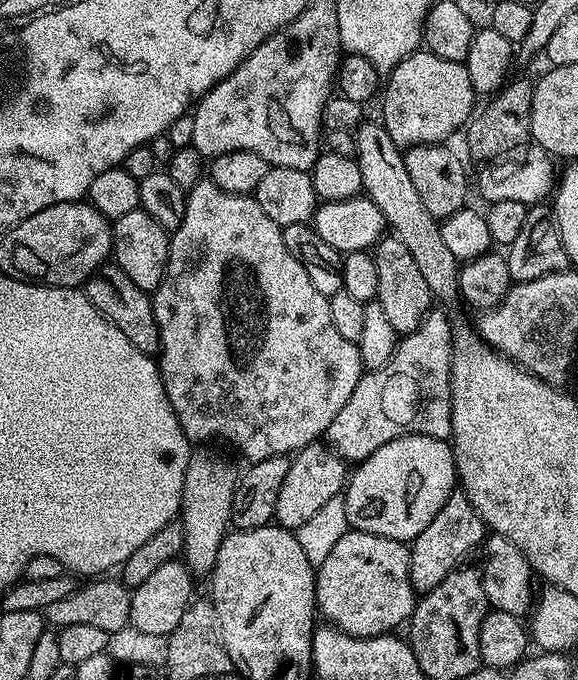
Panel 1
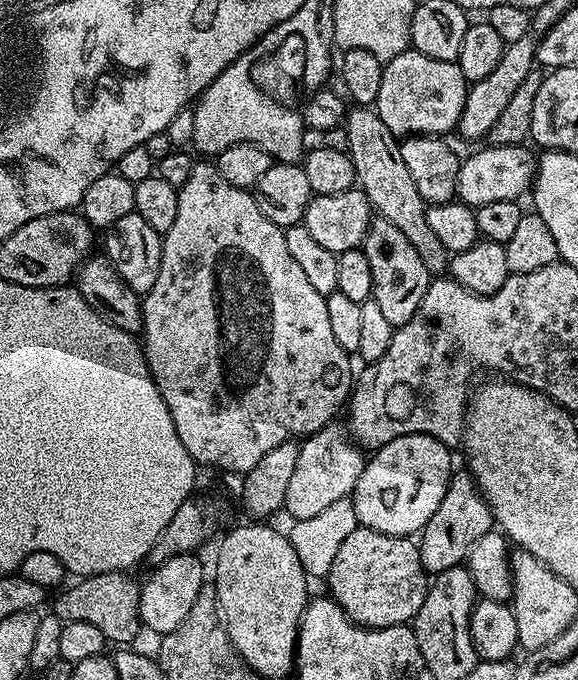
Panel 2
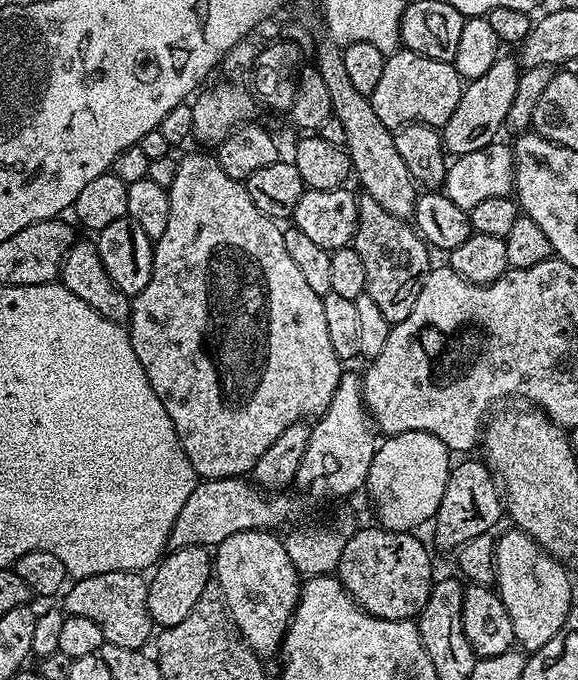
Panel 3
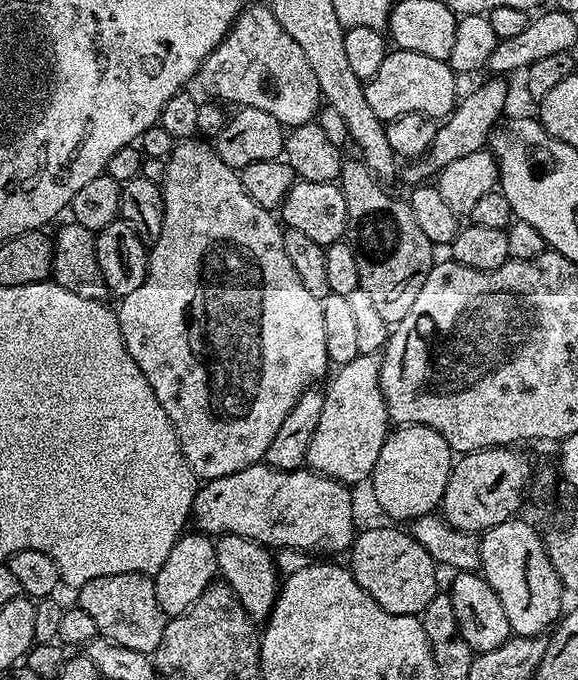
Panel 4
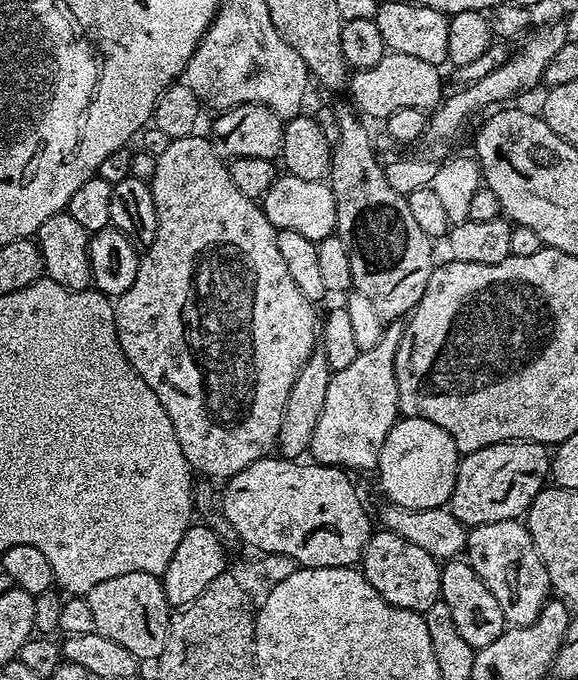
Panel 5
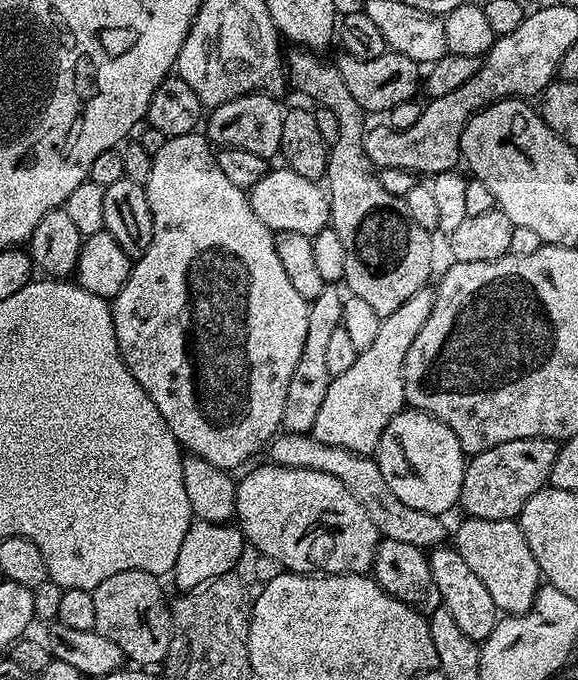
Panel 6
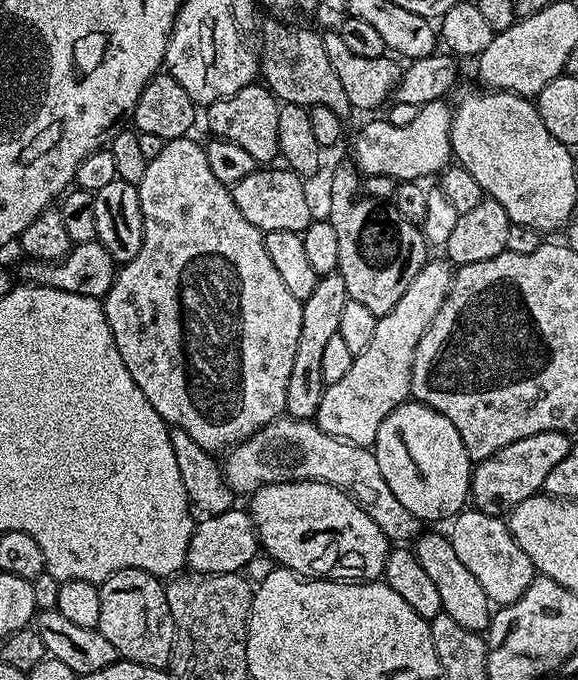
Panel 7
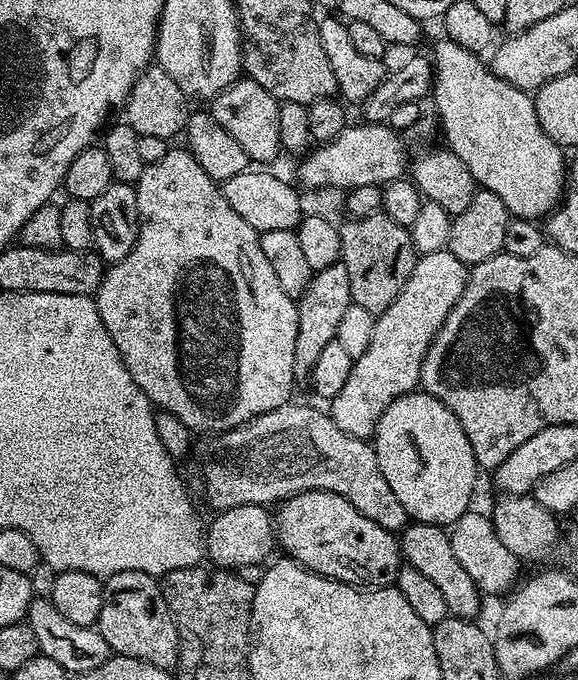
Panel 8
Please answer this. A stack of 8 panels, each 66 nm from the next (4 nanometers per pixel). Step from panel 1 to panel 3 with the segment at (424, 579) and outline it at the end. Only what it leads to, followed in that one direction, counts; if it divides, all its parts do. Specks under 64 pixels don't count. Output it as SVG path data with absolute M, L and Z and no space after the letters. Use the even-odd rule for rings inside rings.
M464 458L461 464L453 463L448 473L448 481L446 482L446 494L442 494L442 502L438 506L434 517L434 525L436 524L436 544L440 548L452 548L458 550L466 542L470 542L470 538L478 538L479 536L489 535L493 530L492 527L499 522L500 516L502 520L502 492L498 487L497 477L490 471L483 459L468 460L472 458Z

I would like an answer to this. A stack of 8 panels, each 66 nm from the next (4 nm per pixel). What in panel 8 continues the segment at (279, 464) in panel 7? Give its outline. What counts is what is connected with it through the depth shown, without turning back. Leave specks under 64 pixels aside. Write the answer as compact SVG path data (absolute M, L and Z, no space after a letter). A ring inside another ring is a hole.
M289 402L278 406L274 410L270 410L266 414L262 414L258 418L254 418L249 424L244 424L241 428L235 428L229 432L209 435L207 438L195 445L194 457L196 456L196 476L200 479L200 492L204 495L206 503L216 512L225 512L227 508L234 506L242 506L243 504L263 504L272 506L275 500L279 502L287 502L291 496L297 496L299 492L309 492L310 490L322 490L323 492L333 492L342 498L346 498L346 502L350 502L350 506L354 506L354 510L358 510L362 514L366 514L366 518L370 518L370 522L378 522L378 526L382 526L386 531L396 534L401 531L409 523L410 517L408 511L402 506L402 502L398 502L398 498L394 498L394 490L390 490L390 486L386 482L386 478L382 478L382 470L378 466L378 458L376 457L375 447L368 440L360 440L357 436L346 434L346 430L338 430L338 426L332 421L331 415L319 412L316 408L311 408L308 404L296 404L297 402Z

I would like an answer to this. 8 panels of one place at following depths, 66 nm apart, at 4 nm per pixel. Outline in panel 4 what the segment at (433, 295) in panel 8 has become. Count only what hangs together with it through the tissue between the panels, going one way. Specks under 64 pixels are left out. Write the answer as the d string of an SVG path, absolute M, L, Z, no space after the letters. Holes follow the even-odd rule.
M356 356L354 362L339 365L335 372L327 381L328 388L323 389L322 418L318 418L314 438L310 438L310 450L306 450L306 464L311 471L319 472L321 476L338 480L341 484L355 486L363 480L365 483L371 477L374 466L378 462L378 454L382 454L382 446L388 439L390 431L388 407L380 389L380 362L376 356Z

